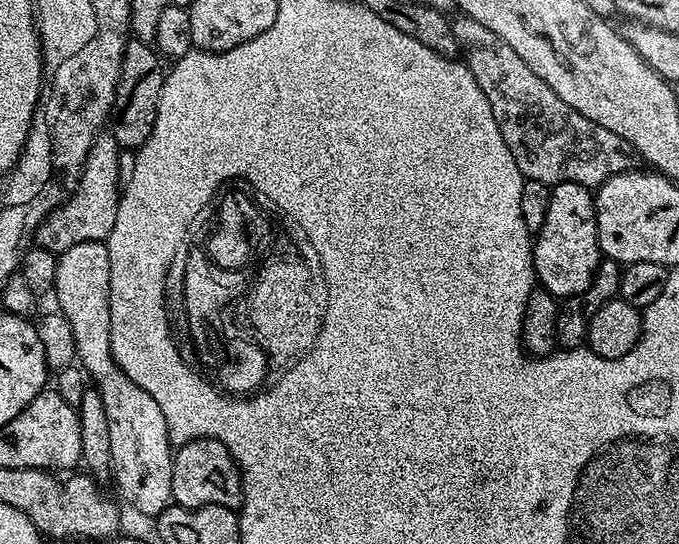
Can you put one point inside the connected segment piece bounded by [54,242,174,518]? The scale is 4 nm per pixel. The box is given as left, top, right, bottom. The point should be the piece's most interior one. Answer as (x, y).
(142, 454)

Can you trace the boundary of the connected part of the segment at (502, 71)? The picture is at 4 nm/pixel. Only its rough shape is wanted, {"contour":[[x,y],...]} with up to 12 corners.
{"contour":[[451,21],[525,180],[595,190],[626,138],[566,106],[494,30]]}

